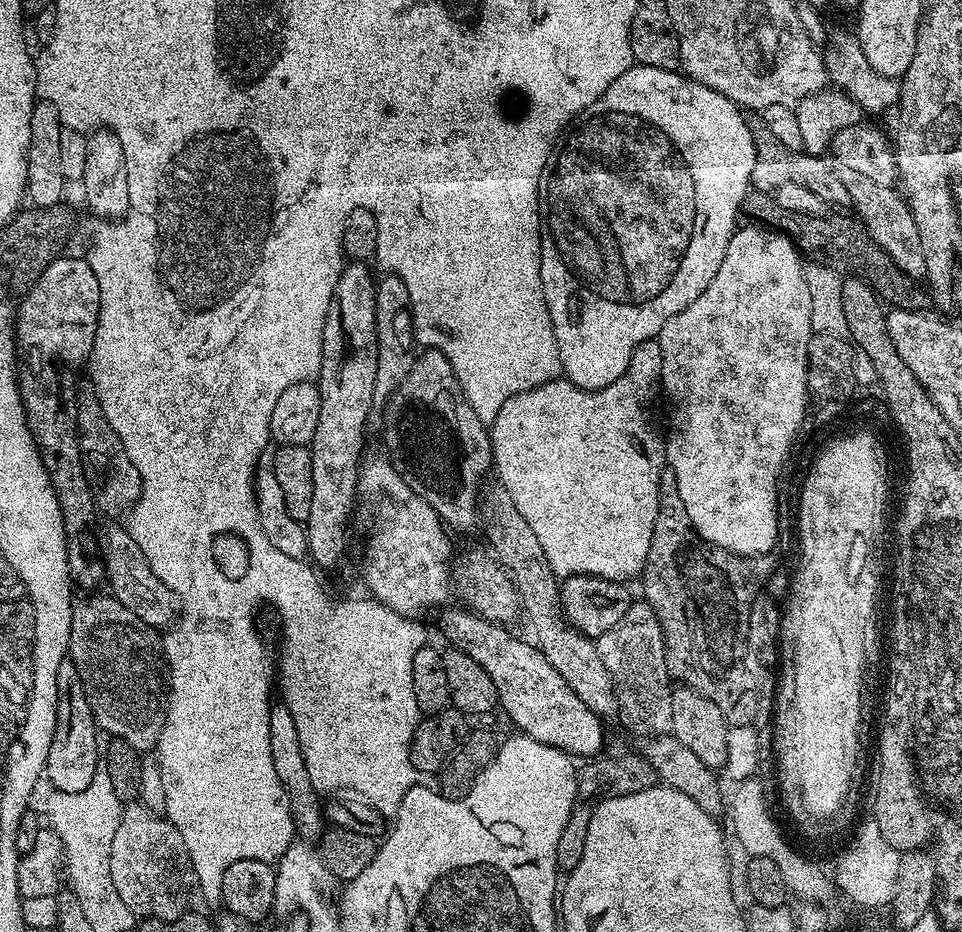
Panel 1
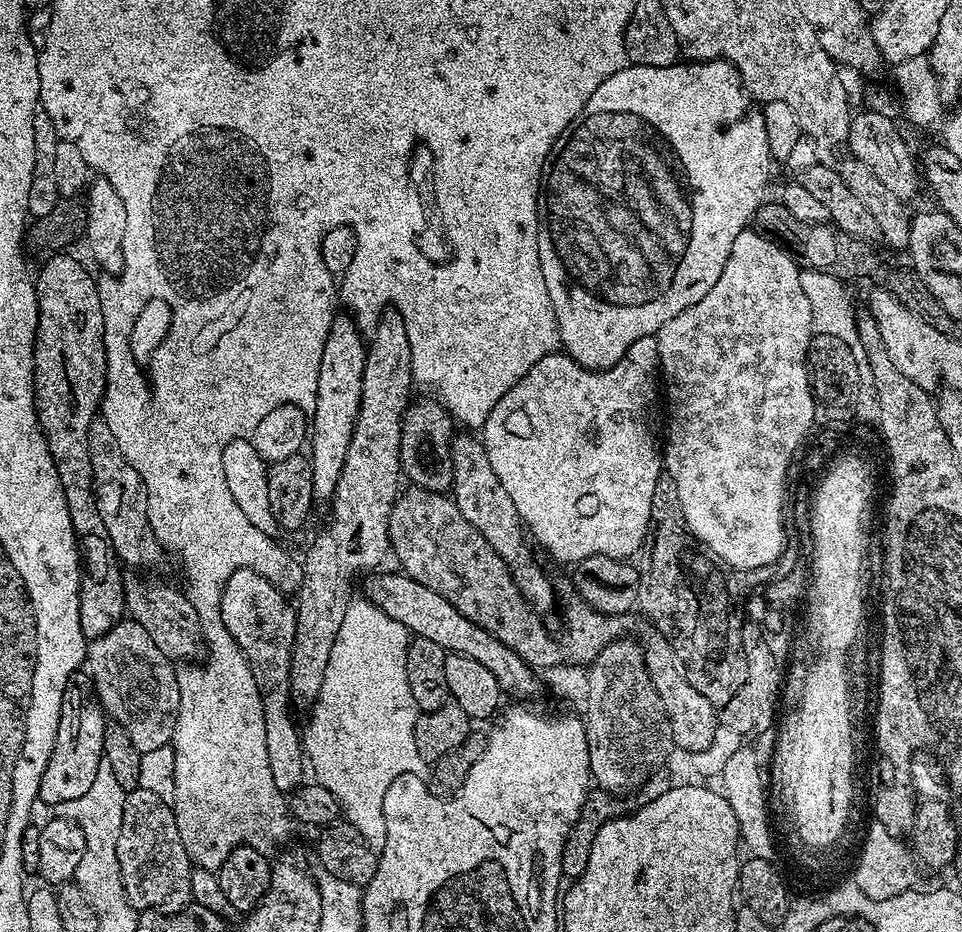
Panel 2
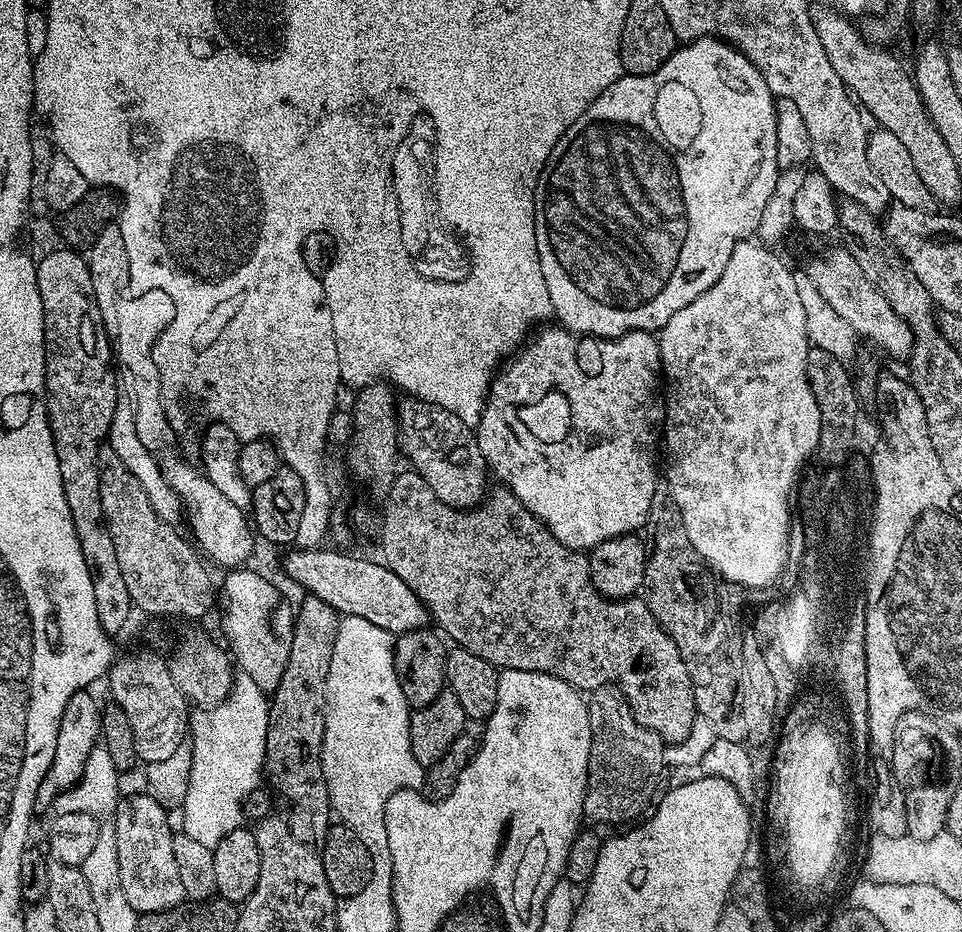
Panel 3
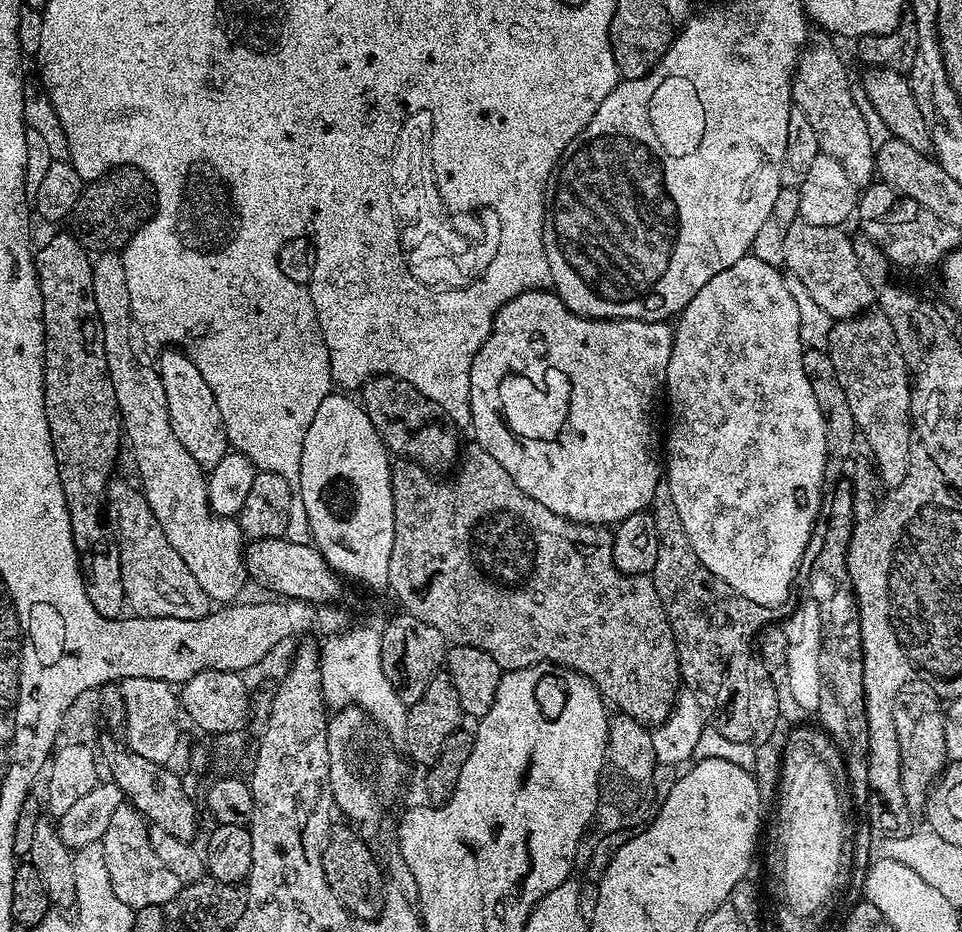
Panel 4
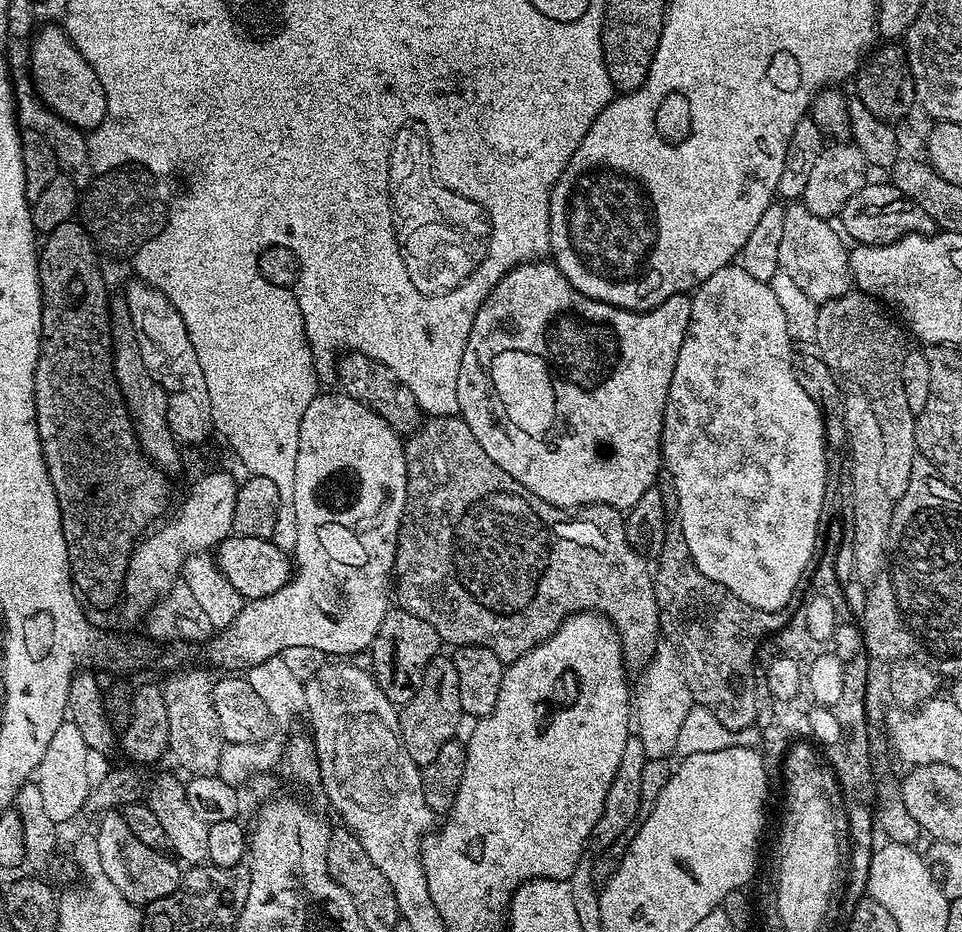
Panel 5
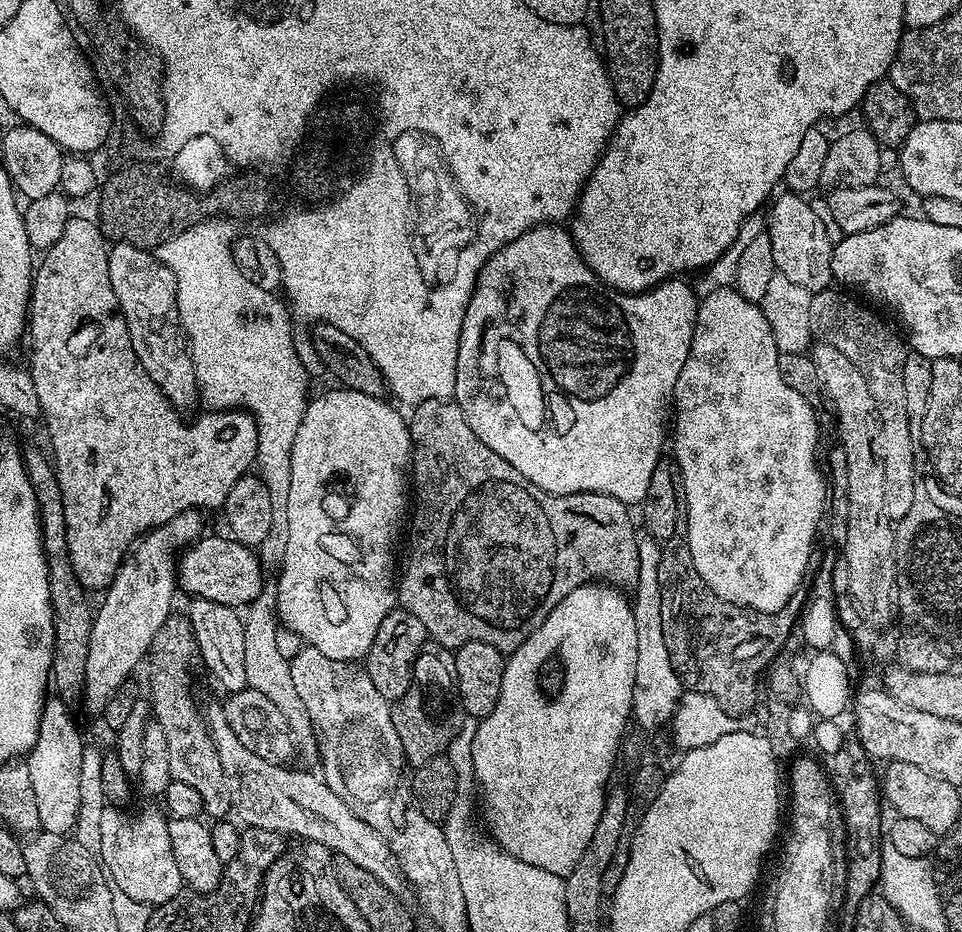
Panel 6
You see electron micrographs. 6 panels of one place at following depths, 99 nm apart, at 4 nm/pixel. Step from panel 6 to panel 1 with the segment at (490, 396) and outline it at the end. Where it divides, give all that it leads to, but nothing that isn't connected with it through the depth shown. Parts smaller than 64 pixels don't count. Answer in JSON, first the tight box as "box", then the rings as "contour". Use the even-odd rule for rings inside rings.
{"box":[490,339,666,582],"contour":[[[659,339],[647,340],[634,350],[630,366],[626,366],[626,374],[622,374],[618,382],[610,382],[610,386],[591,392],[585,388],[579,388],[577,384],[571,384],[567,378],[547,380],[542,386],[506,398],[502,410],[498,410],[498,418],[494,418],[494,422],[490,425],[495,479],[506,490],[506,494],[510,494],[514,506],[518,506],[518,514],[526,518],[530,530],[538,534],[542,554],[546,554],[546,562],[557,577],[601,576],[607,580],[628,582],[631,581],[631,576],[639,577],[643,573],[650,554],[650,538],[654,534],[654,522],[658,518],[660,475],[664,473],[666,467],[665,441],[661,437],[659,440],[655,430],[648,425],[648,403],[651,402],[652,395],[658,392],[661,370],[662,350]]]}

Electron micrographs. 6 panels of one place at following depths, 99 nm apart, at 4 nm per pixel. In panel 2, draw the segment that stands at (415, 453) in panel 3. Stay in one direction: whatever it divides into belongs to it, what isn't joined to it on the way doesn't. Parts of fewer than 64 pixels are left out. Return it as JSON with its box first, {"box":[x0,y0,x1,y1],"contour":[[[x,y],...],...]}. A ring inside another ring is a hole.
{"box":[451,435,556,614],"contour":[[[457,435],[452,442],[452,486],[451,499],[455,500],[462,518],[490,542],[492,549],[511,568],[512,577],[518,586],[518,590],[524,596],[524,600],[535,612],[547,614],[556,604],[556,592],[552,589],[552,580],[536,565],[532,552],[528,549],[529,537],[526,535],[524,523],[520,520],[518,510],[514,510],[514,502],[502,482],[498,482],[498,474],[490,466],[490,458],[486,458],[486,450],[475,435]]]}

